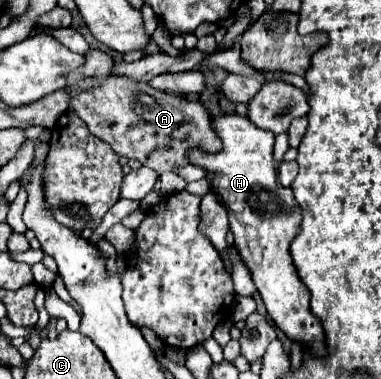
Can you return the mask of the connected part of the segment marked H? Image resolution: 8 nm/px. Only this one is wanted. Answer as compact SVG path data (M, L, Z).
M236 113L214 117L212 129L222 141L222 151L206 153L196 147L188 151L188 161L208 173L206 179L210 181L212 193L224 201L222 205L228 209L234 245L250 267L270 319L290 339L310 345L310 351L316 355L324 355L324 331L320 319L310 313L310 291L302 283L290 257L290 243L300 227L300 207L296 205L292 191L278 181L278 163L272 157L274 135L258 129L248 117Z

